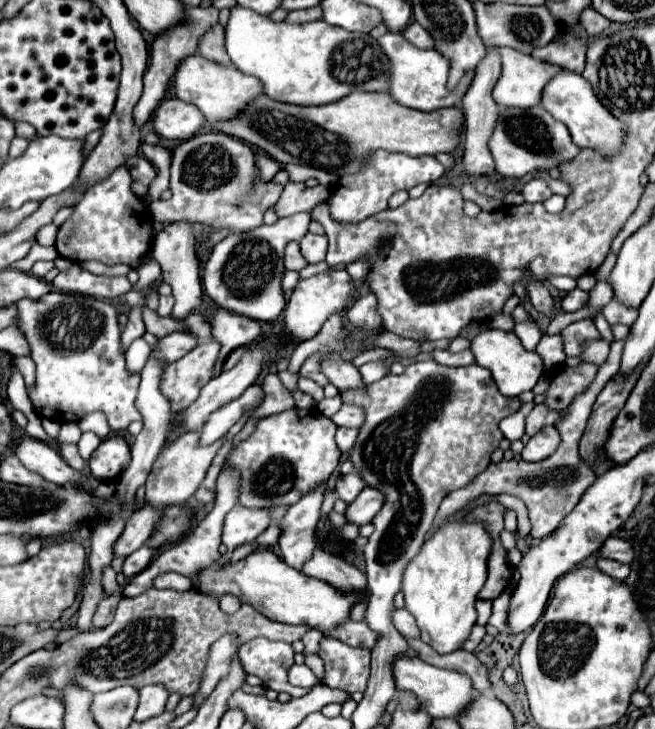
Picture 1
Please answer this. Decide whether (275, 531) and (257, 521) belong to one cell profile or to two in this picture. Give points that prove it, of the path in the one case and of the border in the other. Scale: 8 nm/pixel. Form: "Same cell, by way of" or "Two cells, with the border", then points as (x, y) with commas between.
Two cells, with the border (254, 544), (256, 537), (259, 536), (259, 534), (262, 534), (273, 522)

